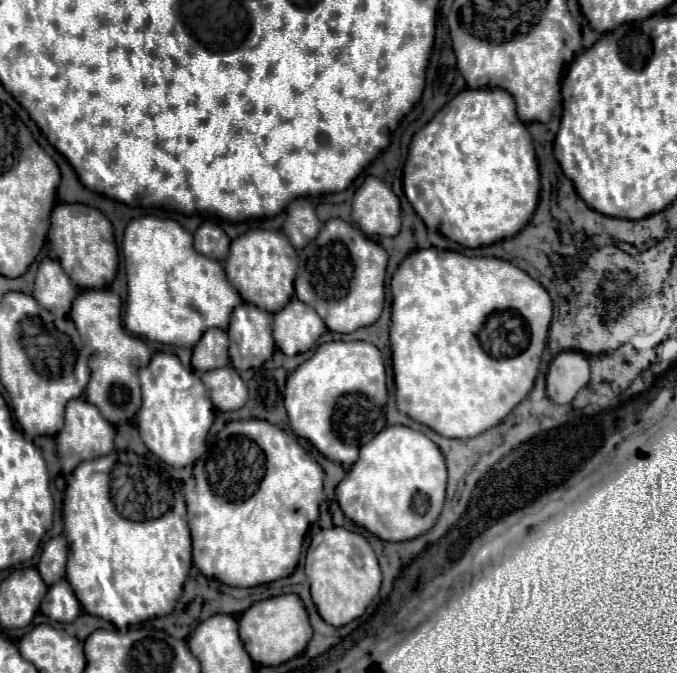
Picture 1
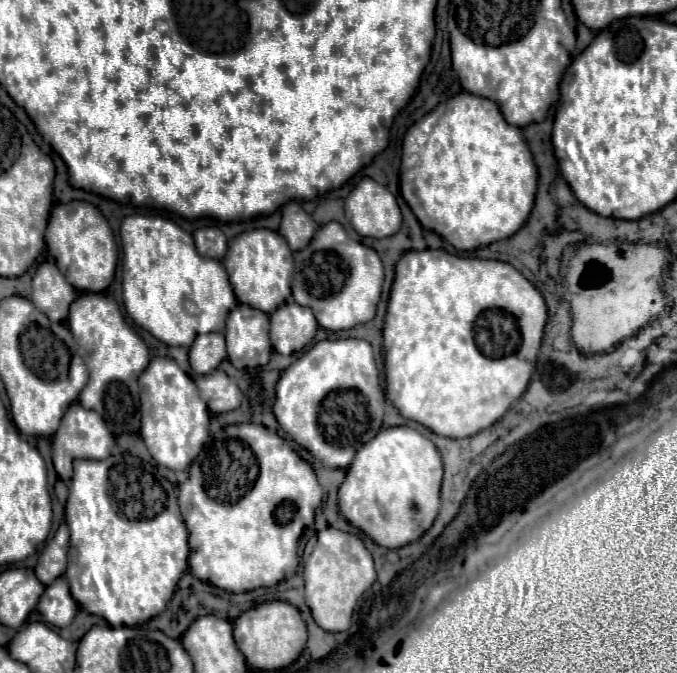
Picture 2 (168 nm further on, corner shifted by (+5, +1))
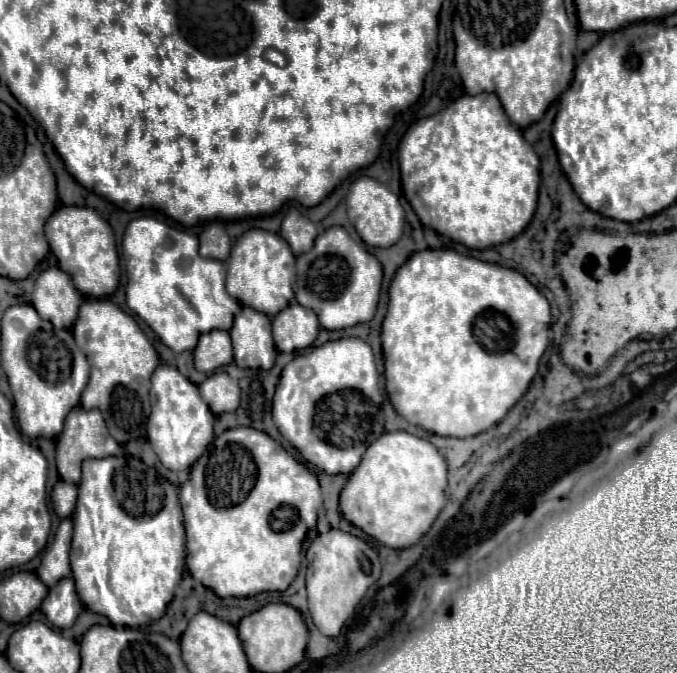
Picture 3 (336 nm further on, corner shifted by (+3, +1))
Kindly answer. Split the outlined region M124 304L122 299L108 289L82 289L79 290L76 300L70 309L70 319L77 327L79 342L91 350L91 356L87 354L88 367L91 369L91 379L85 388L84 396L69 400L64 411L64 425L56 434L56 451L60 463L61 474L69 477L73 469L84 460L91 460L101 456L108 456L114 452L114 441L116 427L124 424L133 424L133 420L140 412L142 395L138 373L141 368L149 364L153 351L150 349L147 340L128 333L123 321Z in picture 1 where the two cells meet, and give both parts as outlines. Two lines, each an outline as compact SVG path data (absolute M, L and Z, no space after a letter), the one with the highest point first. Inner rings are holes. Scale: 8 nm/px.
M109 288L82 289L72 303L69 315L77 327L79 342L83 340L91 350L91 356L86 356L91 379L84 390L84 397L116 427L133 424L140 412L142 395L138 373L149 364L153 355L147 340L128 333L122 325L123 308L122 299Z
M84 396L69 400L64 411L64 425L55 437L61 474L69 477L80 462L114 452L115 436L116 426L105 420L97 407L89 404Z

